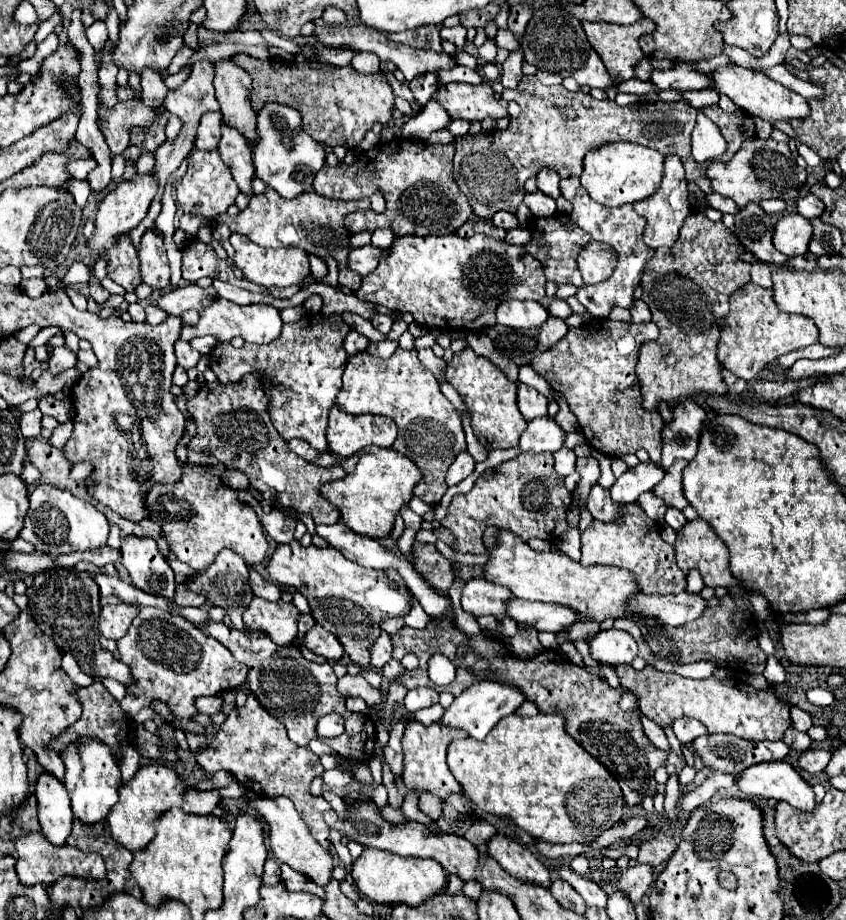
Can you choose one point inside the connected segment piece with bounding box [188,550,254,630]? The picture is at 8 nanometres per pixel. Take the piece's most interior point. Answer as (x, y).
(225, 583)

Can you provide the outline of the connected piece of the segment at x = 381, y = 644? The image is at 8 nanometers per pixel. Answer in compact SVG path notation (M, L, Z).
M382 632L382 636L376 640L372 648L372 666L376 670L382 670L384 664L390 660L392 660L392 640L386 632Z

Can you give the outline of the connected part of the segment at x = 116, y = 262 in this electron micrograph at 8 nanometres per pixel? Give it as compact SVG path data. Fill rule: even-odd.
M128 236L116 240L114 248L108 250L108 276L120 284L126 292L134 292L140 280L140 264L136 248L132 246Z

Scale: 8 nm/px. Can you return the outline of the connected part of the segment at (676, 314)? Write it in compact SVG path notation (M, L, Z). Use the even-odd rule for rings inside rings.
M692 214L686 218L676 246L670 250L656 250L652 260L646 264L640 286L644 288L642 300L648 302L652 312L652 322L660 328L660 336L654 342L646 342L640 348L640 360L636 366L636 374L640 380L642 406L646 410L658 410L660 402L682 402L682 398L698 398L702 394L708 396L724 396L728 392L716 358L716 344L724 316L728 314L728 298L732 292L750 282L750 264L742 262L738 256L742 254L742 244L738 238L722 224L712 222L702 214Z

